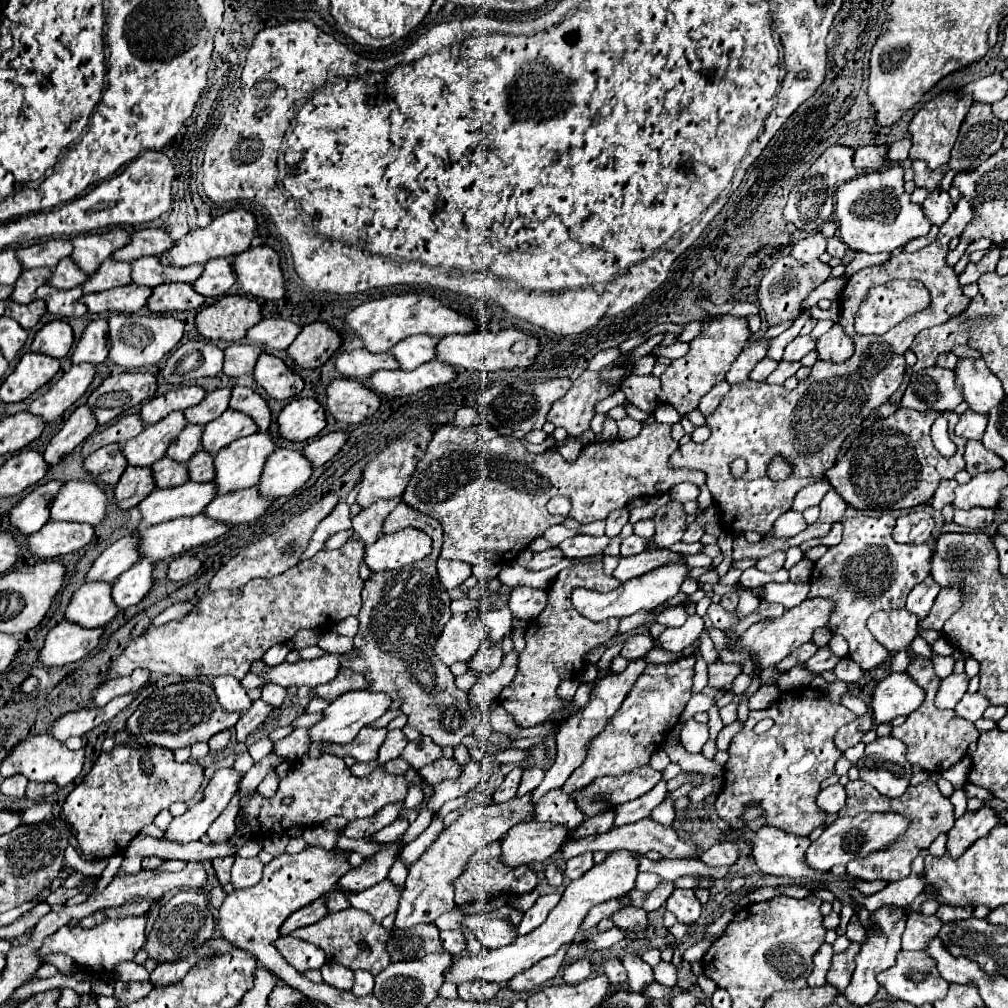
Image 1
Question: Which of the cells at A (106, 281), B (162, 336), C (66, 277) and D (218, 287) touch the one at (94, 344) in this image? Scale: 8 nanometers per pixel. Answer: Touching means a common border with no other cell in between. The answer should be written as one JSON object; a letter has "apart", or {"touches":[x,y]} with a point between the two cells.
{"A":"apart","B":{"touches":[108,339]},"C":"apart","D":"apart"}

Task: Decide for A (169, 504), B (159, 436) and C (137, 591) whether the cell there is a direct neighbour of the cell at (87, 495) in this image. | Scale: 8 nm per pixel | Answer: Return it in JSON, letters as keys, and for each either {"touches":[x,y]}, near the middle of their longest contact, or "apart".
{"A":"apart","B":"apart","C":"apart"}

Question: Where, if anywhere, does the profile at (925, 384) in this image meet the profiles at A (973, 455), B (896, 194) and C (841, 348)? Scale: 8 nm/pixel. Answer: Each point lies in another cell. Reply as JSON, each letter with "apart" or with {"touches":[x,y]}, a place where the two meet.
{"A":"apart","B":"apart","C":"apart"}

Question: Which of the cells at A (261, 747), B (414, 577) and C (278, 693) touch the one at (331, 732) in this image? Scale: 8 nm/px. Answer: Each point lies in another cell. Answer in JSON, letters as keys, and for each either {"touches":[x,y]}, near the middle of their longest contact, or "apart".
{"A":"apart","B":{"touches":[381,692]},"C":"apart"}

